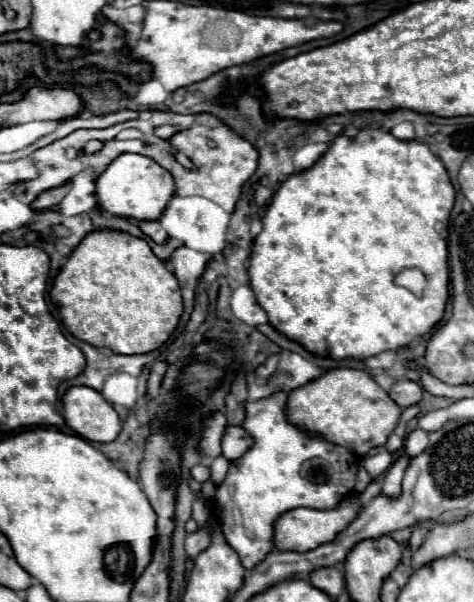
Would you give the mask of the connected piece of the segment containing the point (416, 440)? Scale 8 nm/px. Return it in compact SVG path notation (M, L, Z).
M412 430L412 432L408 434L406 454L408 454L410 458L422 454L422 452L426 450L426 446L428 446L428 434L426 434L426 432L422 432L422 430Z

